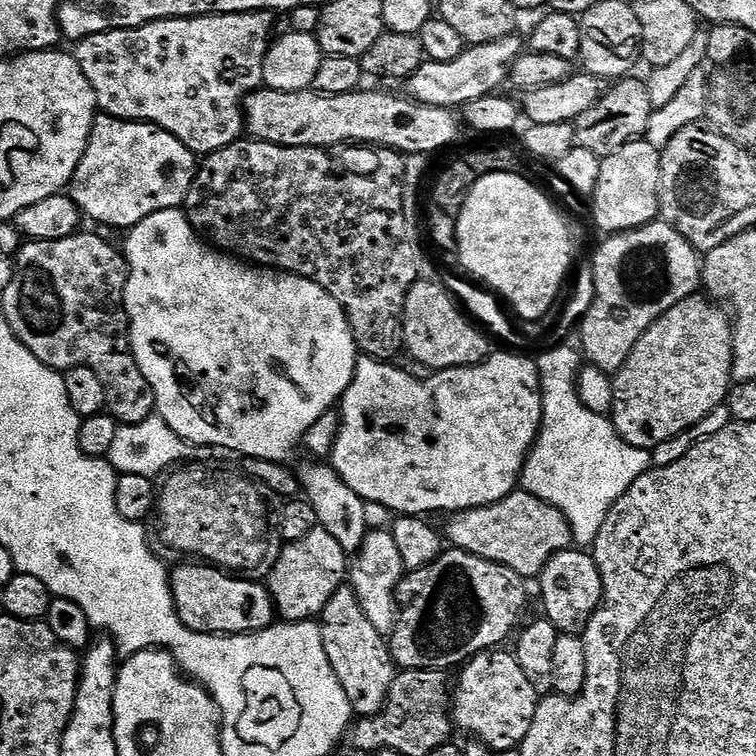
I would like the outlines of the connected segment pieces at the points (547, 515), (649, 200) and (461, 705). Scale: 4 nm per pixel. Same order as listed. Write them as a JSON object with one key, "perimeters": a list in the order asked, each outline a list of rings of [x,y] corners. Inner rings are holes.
{"perimeters":[[[[523,490],[511,492],[493,504],[449,515],[447,520],[446,540],[451,547],[461,548],[490,562],[498,562],[525,578],[539,577],[540,571],[554,554],[564,552],[574,544],[572,528],[562,510]]],[[[641,138],[632,140],[626,146],[619,148],[614,154],[601,159],[598,186],[592,192],[590,203],[592,203],[592,220],[604,231],[604,234],[632,232],[635,228],[653,223],[659,217],[660,154],[661,149],[655,148],[645,138]]],[[[489,650],[479,652],[471,657],[468,663],[459,669],[460,681],[454,684],[454,699],[452,701],[452,715],[457,729],[465,728],[469,737],[481,740],[492,749],[493,753],[508,752],[519,749],[520,743],[530,734],[530,722],[534,722],[536,707],[540,705],[541,693],[530,686],[530,678],[522,674],[522,666],[518,666],[515,655],[511,651]]]]}

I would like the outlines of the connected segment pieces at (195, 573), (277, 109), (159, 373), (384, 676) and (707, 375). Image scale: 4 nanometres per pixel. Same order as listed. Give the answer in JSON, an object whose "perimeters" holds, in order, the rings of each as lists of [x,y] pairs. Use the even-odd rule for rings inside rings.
{"perimeters":[[[[188,562],[181,568],[172,568],[172,597],[176,603],[176,612],[186,626],[195,632],[211,632],[225,636],[241,636],[244,632],[260,632],[263,628],[270,628],[274,623],[274,605],[272,596],[263,583],[253,582],[248,578],[237,578],[227,571],[204,562]]],[[[261,86],[244,101],[244,122],[251,139],[261,140],[283,148],[335,148],[337,146],[364,145],[391,148],[401,154],[427,152],[435,154],[439,148],[452,144],[460,136],[461,121],[451,108],[423,104],[407,95],[395,96],[392,92],[364,92],[325,96],[323,92],[307,90],[287,92]]],[[[180,208],[150,214],[150,218],[135,224],[127,236],[128,241],[122,244],[122,251],[130,265],[124,291],[124,311],[128,314],[132,353],[142,374],[146,374],[146,382],[150,382],[154,390],[158,415],[169,424],[174,434],[192,446],[227,446],[230,450],[240,450],[245,458],[253,456],[287,461],[287,456],[298,448],[310,426],[314,426],[314,422],[318,422],[322,414],[333,411],[334,405],[343,397],[356,373],[358,349],[344,307],[321,284],[315,284],[306,276],[294,276],[263,266],[253,266],[243,259],[217,250],[202,239]]],[[[342,586],[326,602],[322,613],[320,633],[326,646],[326,658],[330,658],[330,666],[334,666],[334,674],[338,674],[338,682],[342,682],[342,690],[346,690],[346,698],[350,698],[350,706],[357,717],[376,716],[384,708],[390,694],[390,686],[394,682],[398,668],[392,658],[392,650],[385,633],[374,630],[374,622],[366,616],[356,592],[351,586]]],[[[697,294],[670,306],[666,314],[655,322],[638,338],[630,358],[612,376],[614,402],[610,419],[616,433],[635,448],[657,448],[666,438],[674,438],[690,430],[710,410],[714,410],[728,399],[728,391],[734,383],[732,379],[732,330],[734,320],[717,301],[704,294]]]]}

